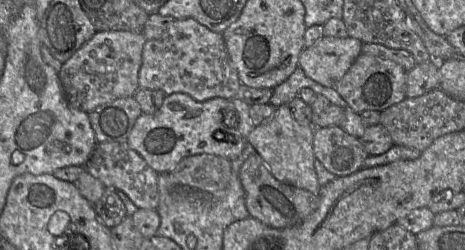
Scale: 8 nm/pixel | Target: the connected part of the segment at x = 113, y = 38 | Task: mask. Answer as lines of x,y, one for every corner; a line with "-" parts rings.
97,31
58,71
59,80
71,107
85,113
123,97
134,96
139,89
146,38
130,31

